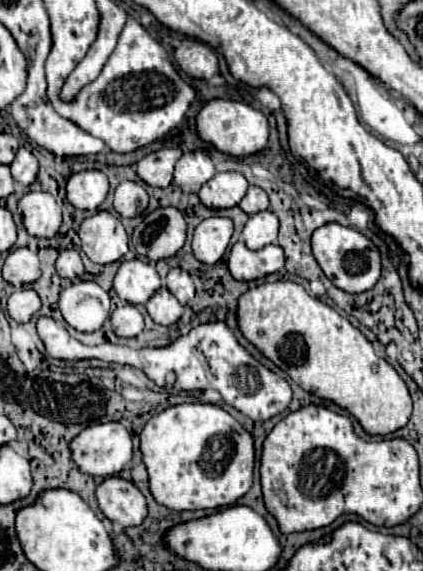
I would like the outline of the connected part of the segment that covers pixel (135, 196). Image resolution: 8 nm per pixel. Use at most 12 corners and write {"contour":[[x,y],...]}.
{"contour":[[120,182],[114,210],[124,218],[140,216],[148,194],[136,182]]}

